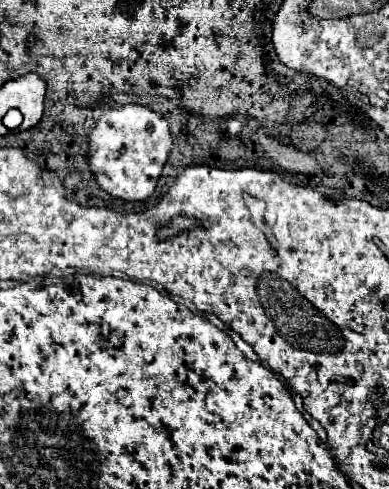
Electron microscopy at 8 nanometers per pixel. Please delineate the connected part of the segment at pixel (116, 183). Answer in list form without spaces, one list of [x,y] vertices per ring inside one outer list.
[[[123,105],[101,115],[89,133],[87,163],[99,187],[115,199],[139,201],[155,191],[155,183],[169,157],[173,137],[163,115],[141,107]]]

